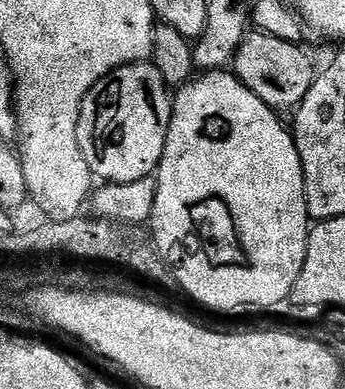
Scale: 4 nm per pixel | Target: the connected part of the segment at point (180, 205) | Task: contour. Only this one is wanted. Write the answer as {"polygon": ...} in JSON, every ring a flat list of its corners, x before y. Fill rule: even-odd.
{"polygon":[[230,70,195,75,173,93,168,138,162,161,158,163,158,189,155,192,155,208,151,212,148,228,154,237,158,253,174,273,177,287,182,287,196,303,203,304,206,308,215,308,218,312,234,312,237,308,270,308,273,304,282,303,285,305,290,299,290,291,296,286,296,278,300,278,312,227,304,190,306,175,291,129,287,125,285,128,278,116,281,115,260,98,256,98,256,94,252,94,252,90,239,82,238,77]]}

